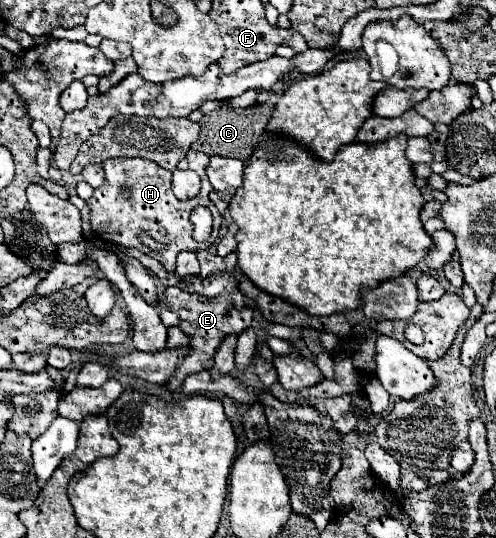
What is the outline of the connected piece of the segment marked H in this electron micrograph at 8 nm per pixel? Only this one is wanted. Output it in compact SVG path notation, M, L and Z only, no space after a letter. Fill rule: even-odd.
M189 150L187 156L179 162L179 168L195 170L201 176L201 182L203 182L203 188L201 188L197 198L193 198L189 202L179 202L171 192L171 172L157 166L155 162L143 160L143 158L105 160L103 162L105 182L103 182L103 186L95 188L93 196L87 200L87 206L91 208L91 228L93 228L93 232L105 242L111 242L111 244L117 244L117 246L123 246L123 248L137 248L137 250L141 250L139 232L145 232L153 240L165 244L165 250L155 252L155 250L145 248L141 252L157 258L167 272L175 272L175 262L177 262L179 252L183 252L183 250L207 250L211 244L215 244L215 240L219 236L219 226L221 226L223 218L209 200L209 192L213 190L213 186L209 184L207 174L205 174L207 164L209 164L209 156L205 156L203 152L195 152L195 150ZM123 188L129 188L129 196L121 194ZM195 206L207 206L213 214L213 234L205 242L195 242L191 238L193 226L189 222L189 214ZM159 228L165 228L167 234L161 236Z

